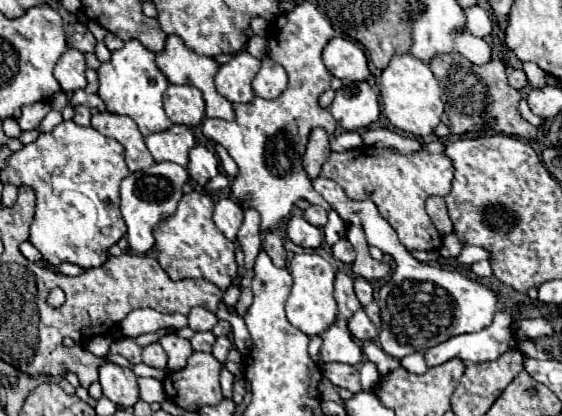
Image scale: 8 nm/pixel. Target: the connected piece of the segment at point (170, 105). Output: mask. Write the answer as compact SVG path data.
M168 86L164 96L164 110L174 124L198 126L204 120L202 92L194 86Z

